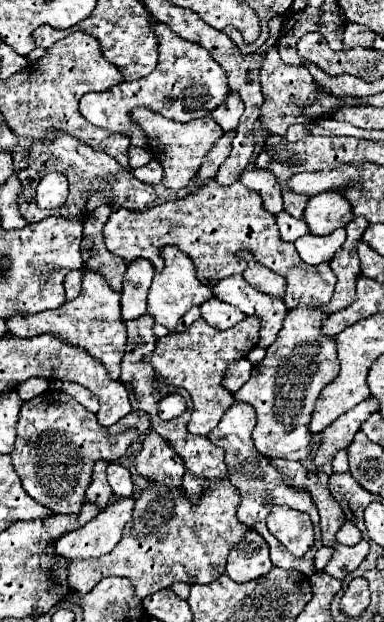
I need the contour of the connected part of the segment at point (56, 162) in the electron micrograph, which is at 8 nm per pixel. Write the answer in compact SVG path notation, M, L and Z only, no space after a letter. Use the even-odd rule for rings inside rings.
M50 130L50 134L46 134L42 140L30 144L28 158L26 158L26 168L22 168L16 176L24 186L18 204L20 204L20 212L24 214L24 218L28 222L38 222L38 220L44 220L48 216L62 216L62 218L82 216L82 218L86 218L86 214L90 214L92 210L96 210L102 204L108 204L108 206L118 204L118 206L124 206L124 208L130 208L130 210L146 210L146 208L152 206L152 202L156 198L156 192L154 192L152 186L146 186L144 182L138 182L112 156L78 142L78 138L74 138L74 136L58 134L56 130ZM52 170L56 170L56 172L60 172L68 178L70 196L68 196L68 200L62 208L40 210L34 202L36 184L44 174L48 174Z

